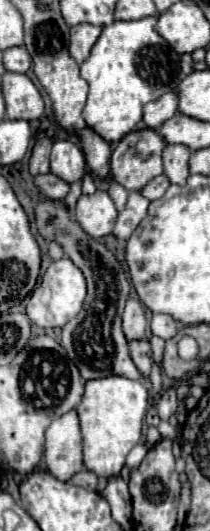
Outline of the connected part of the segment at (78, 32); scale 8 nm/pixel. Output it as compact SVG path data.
M80 23L76 27L72 27L72 35L70 35L70 55L82 63L88 55L92 45L96 43L96 39L100 37L102 27L90 25L90 23Z

